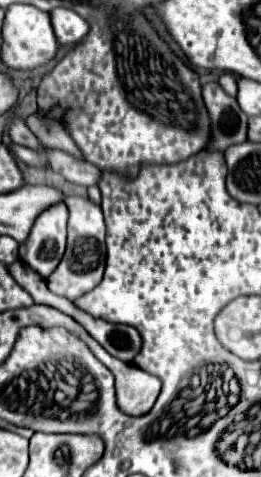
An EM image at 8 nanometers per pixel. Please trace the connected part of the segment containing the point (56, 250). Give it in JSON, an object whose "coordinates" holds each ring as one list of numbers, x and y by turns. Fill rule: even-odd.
{"coordinates":[[64,202,50,206,40,214,32,226,28,242,20,246,20,260,24,260,42,278,48,278,66,250,68,208]]}

